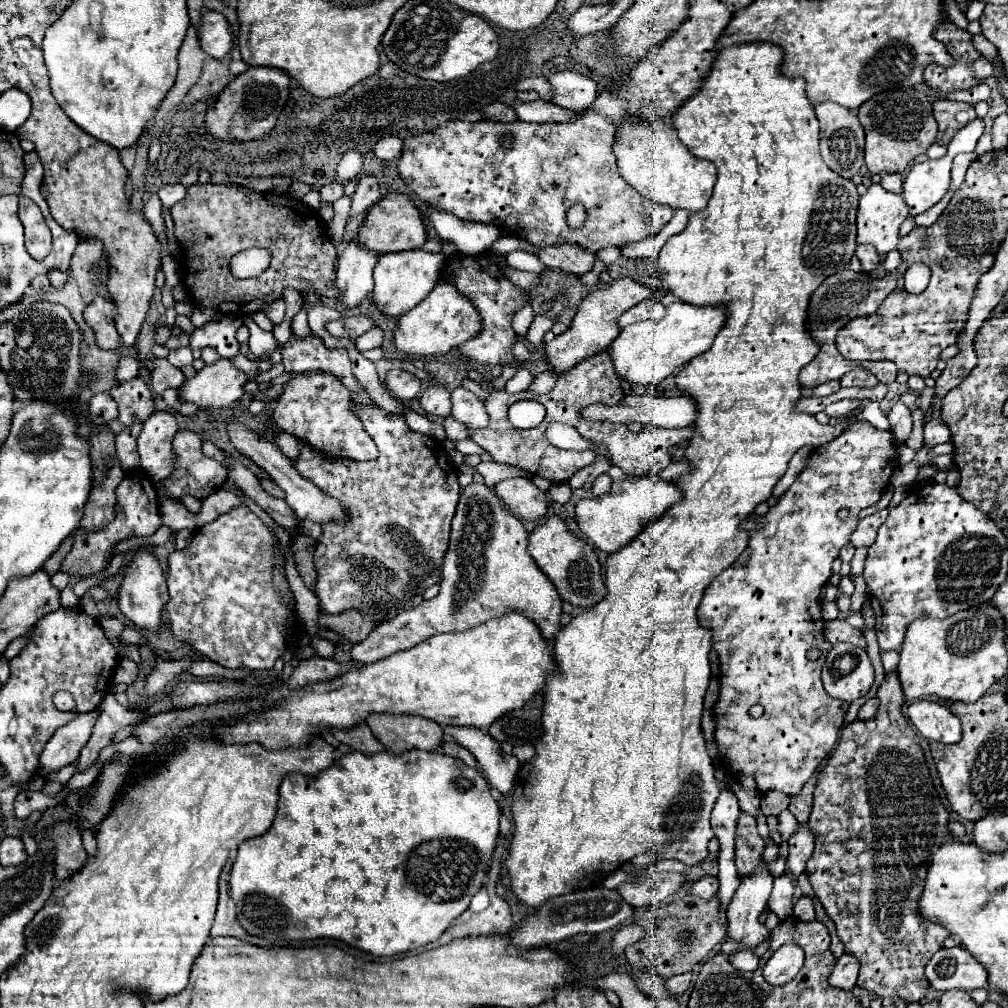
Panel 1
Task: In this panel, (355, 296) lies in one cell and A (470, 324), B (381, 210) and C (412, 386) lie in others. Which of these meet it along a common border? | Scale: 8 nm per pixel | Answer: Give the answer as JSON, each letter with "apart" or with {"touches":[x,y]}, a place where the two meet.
{"A":"apart","B":{"touches":[365,248]},"C":"apart"}

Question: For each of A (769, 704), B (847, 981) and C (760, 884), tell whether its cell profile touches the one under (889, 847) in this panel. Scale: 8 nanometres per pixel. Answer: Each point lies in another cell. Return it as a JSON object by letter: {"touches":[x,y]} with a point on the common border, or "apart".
{"A":{"touches":[836,742]},"B":{"touches":[859,964]},"C":"apart"}

